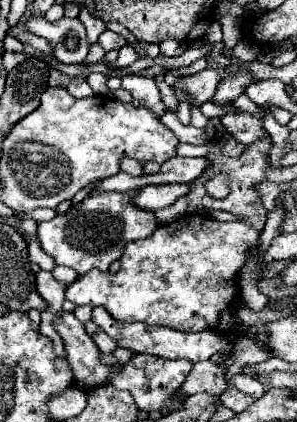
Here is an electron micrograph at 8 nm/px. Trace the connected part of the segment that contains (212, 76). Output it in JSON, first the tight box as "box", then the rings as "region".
{"box":[179,44,223,106],"region":[[[215,44],[213,46],[213,52],[205,58],[207,64],[209,64],[209,68],[205,68],[203,72],[197,72],[193,76],[185,76],[185,78],[179,80],[179,84],[183,84],[185,90],[195,96],[195,102],[193,104],[197,104],[197,106],[201,106],[203,102],[211,100],[213,94],[215,94],[217,84],[221,82],[219,70],[223,66],[217,62],[217,58],[221,56],[221,50],[223,50],[223,46],[221,44]]]}

